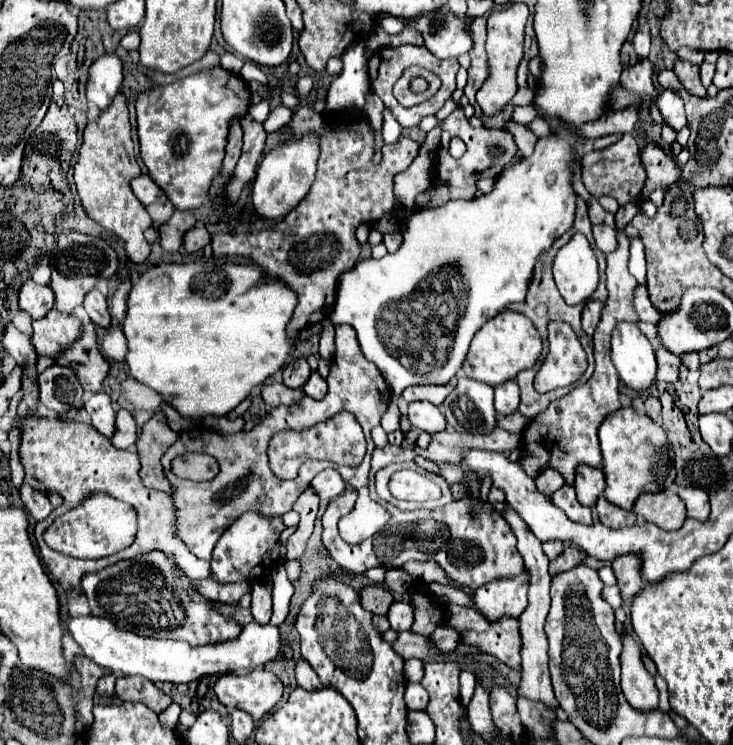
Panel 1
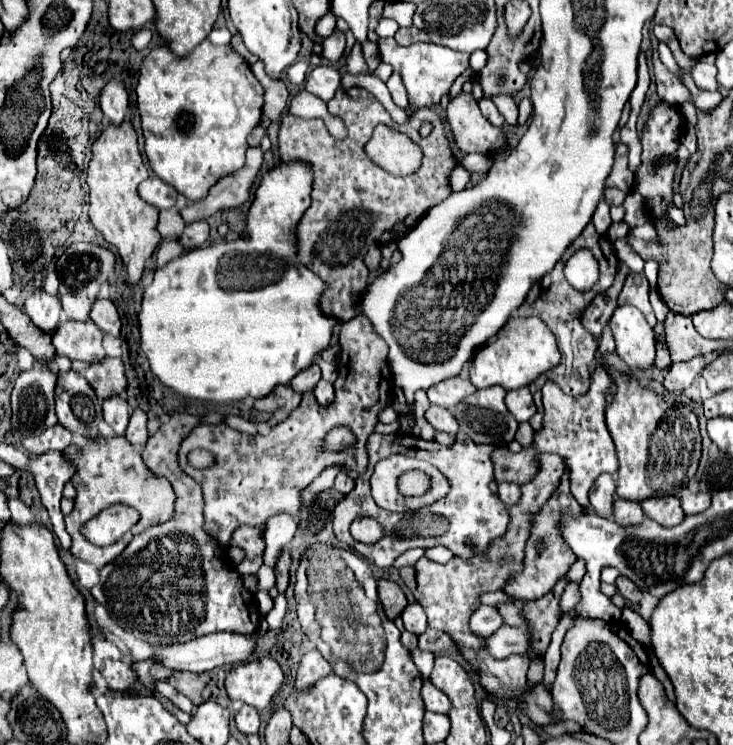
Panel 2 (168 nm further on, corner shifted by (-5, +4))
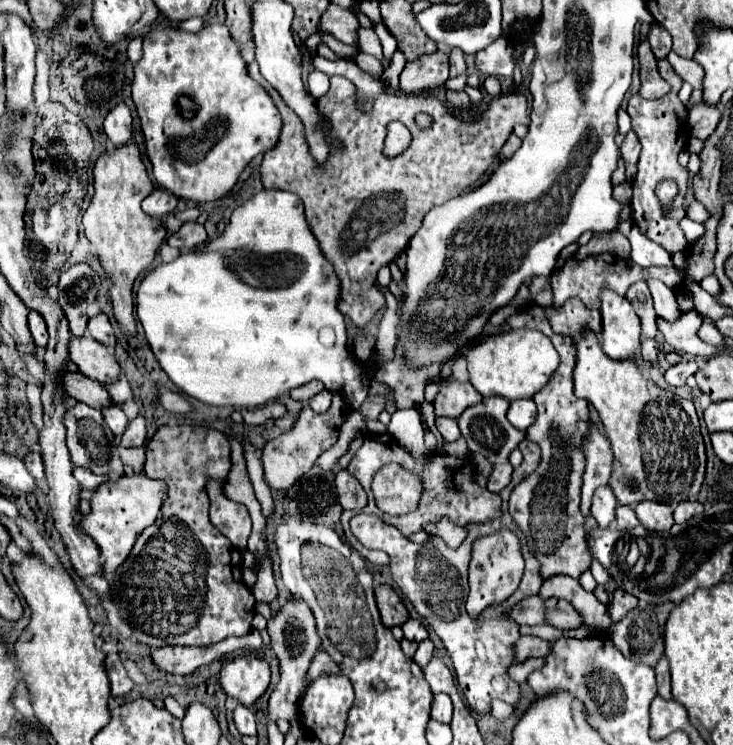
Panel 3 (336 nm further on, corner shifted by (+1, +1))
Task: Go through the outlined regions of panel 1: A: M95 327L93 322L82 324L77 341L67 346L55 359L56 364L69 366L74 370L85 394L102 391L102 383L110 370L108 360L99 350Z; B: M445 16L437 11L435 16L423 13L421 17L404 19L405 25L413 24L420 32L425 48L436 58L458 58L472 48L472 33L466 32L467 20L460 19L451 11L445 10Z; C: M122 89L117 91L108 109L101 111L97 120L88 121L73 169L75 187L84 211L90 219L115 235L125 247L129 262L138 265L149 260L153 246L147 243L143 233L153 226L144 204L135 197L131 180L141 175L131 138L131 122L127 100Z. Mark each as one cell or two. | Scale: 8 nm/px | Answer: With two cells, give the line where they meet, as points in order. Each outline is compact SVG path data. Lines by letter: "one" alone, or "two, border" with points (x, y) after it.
A: one
B: one
C: one

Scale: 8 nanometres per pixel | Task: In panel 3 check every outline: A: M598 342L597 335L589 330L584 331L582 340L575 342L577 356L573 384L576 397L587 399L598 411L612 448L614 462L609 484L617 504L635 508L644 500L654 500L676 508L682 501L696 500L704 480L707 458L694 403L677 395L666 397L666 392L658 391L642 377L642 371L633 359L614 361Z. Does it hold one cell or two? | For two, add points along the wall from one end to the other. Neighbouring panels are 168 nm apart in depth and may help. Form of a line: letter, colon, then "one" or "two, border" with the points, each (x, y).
A: one

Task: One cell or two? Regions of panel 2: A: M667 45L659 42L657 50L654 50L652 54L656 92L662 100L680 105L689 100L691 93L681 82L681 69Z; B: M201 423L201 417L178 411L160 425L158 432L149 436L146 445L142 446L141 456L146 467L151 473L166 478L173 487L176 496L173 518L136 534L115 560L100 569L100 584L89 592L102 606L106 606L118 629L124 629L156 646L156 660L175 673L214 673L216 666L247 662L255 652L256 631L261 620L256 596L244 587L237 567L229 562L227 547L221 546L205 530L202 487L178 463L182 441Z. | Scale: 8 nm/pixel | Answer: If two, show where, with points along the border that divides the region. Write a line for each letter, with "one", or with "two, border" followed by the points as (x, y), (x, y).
A: two, border (657, 50), (657, 57), (679, 78)
B: two, border (255, 634), (222, 630), (195, 636), (187, 642), (160, 646), (158, 648)

